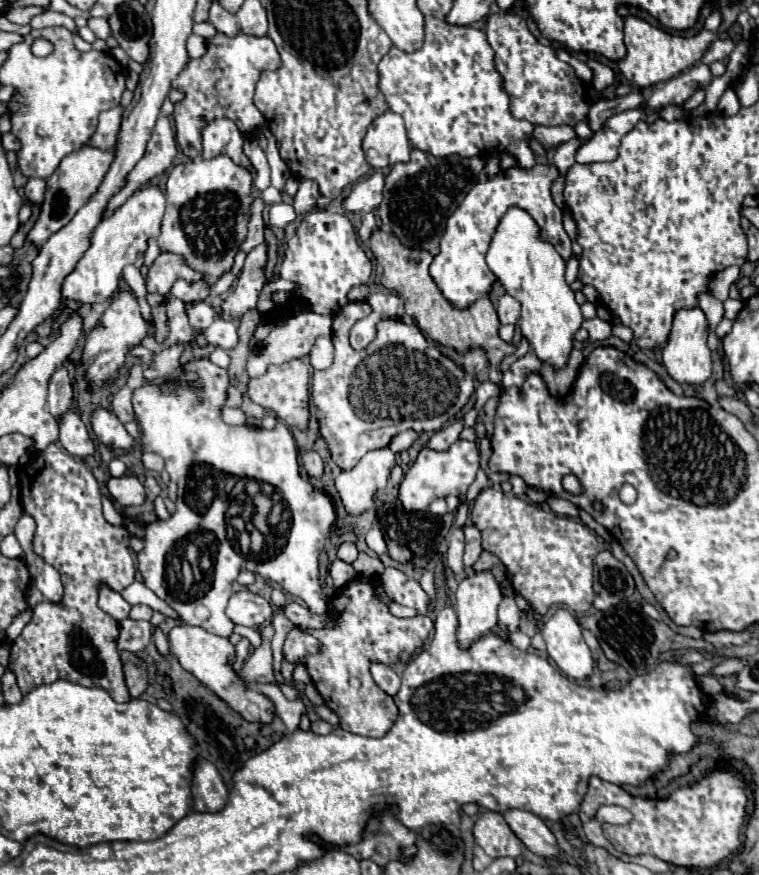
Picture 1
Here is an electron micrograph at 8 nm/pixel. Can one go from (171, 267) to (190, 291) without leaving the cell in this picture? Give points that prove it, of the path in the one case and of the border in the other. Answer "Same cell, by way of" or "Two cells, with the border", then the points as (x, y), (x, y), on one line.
Two cells, with the border (168, 296), (169, 291), (171, 290), (172, 282), (175, 282), (179, 279), (184, 279), (188, 282), (195, 282), (201, 279)

